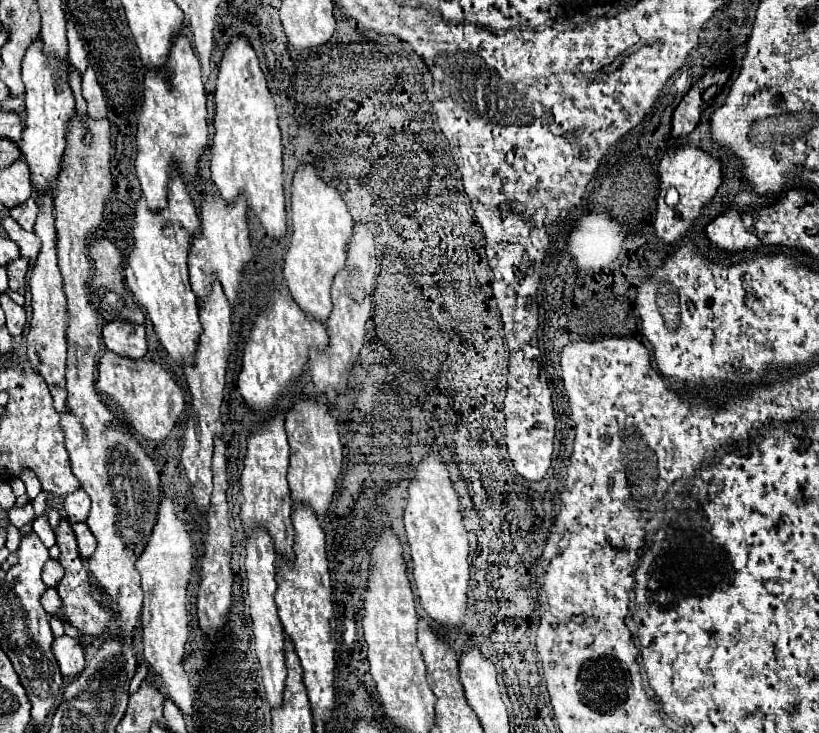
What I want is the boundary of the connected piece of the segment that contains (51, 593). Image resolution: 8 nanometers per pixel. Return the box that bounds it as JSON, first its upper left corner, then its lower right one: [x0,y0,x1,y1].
[41,589,61,613]

